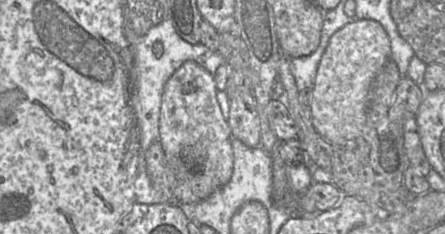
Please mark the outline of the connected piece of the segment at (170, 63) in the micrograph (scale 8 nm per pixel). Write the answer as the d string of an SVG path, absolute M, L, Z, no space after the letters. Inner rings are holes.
M166 19L150 28L147 33L137 39L133 45L134 87L130 102L133 103L133 114L138 125L140 143L140 161L138 178L135 182L135 202L142 204L170 203L152 185L146 173L145 153L159 138L159 119L164 86L171 75L185 62L195 61L212 75L225 62L217 51L211 51L202 44L191 45L176 32L172 22Z

